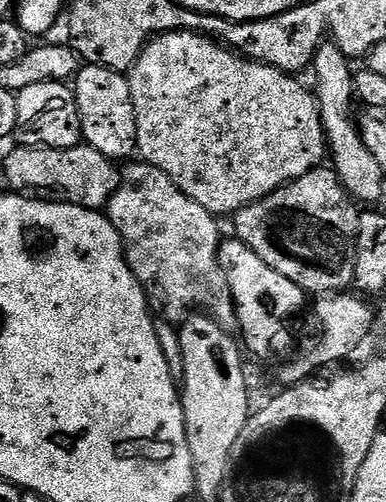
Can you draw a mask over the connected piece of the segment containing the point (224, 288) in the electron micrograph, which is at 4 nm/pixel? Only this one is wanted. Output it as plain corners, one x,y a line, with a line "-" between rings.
146,162
138,163
128,163
128,168
122,169
119,189
105,209
106,215
115,223
115,228
129,245
133,256
135,251
140,264
137,268
138,275
143,278
148,276
155,283
155,288
163,295
169,311
191,314
196,310
206,310
223,318
227,311
232,311
233,301
227,272
221,263
220,221
205,206
184,194
160,168

